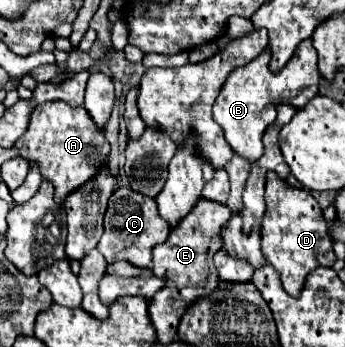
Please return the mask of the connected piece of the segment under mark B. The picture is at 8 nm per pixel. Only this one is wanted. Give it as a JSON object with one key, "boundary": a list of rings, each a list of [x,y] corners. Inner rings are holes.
{"boundary":[[[305,39],[297,53],[287,61],[287,65],[273,73],[269,69],[271,51],[269,47],[253,61],[243,67],[237,67],[225,79],[221,93],[213,105],[213,119],[223,127],[225,139],[235,153],[249,161],[257,161],[263,155],[261,137],[275,121],[275,105],[279,103],[293,103],[297,97],[297,109],[301,109],[309,99],[319,93],[319,71],[317,71],[317,51],[313,51],[311,39]]]}

